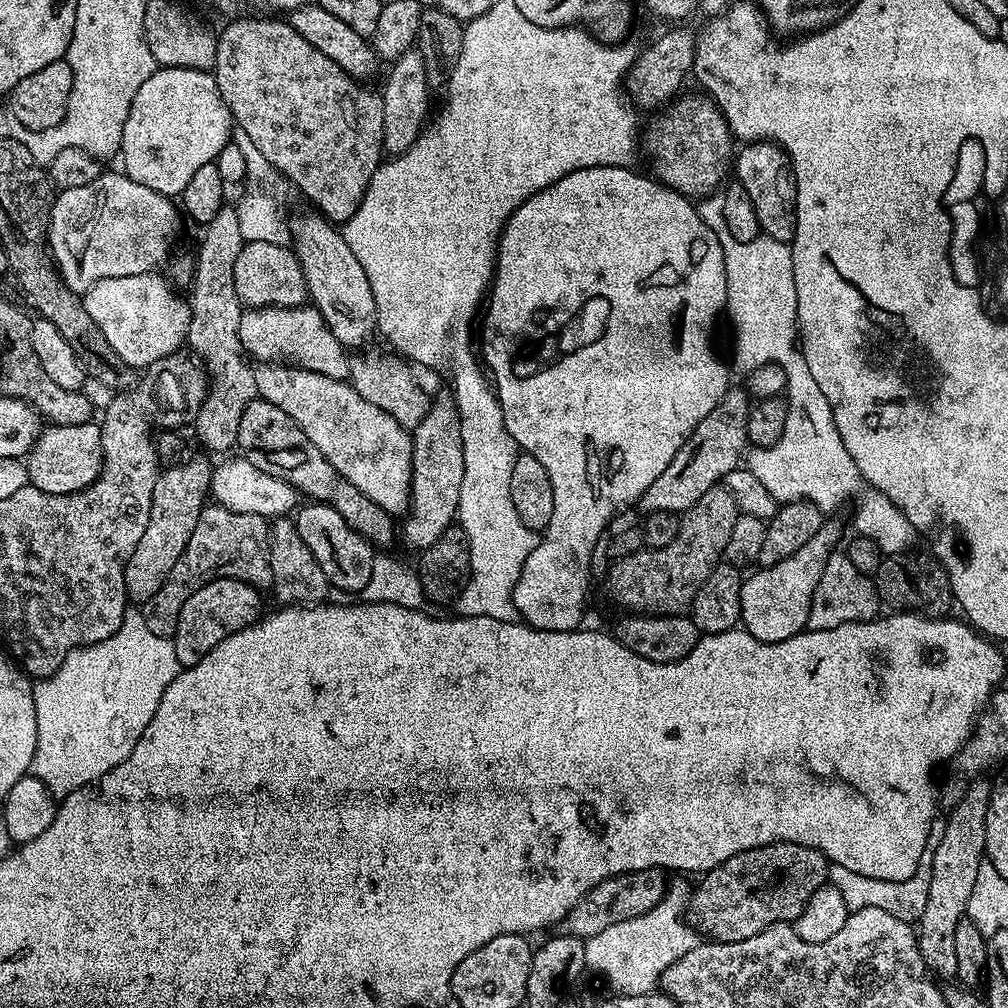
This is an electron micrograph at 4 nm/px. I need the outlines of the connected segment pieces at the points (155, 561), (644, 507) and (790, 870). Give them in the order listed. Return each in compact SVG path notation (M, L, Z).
M204 456L181 459L180 463L165 467L156 477L154 498L150 498L150 522L146 522L146 531L138 546L134 546L130 562L126 562L124 589L133 605L142 606L158 594L170 570L174 570L174 562L178 562L182 550L186 550L186 542L190 542L194 526L198 526L200 510L210 496L214 467L213 461L208 461L209 457Z
M729 387L718 406L714 406L714 410L710 410L710 414L706 414L698 426L694 426L682 450L674 454L674 462L670 462L670 466L666 466L666 470L662 470L658 478L646 486L638 501L641 513L683 514L690 506L694 506L694 502L698 502L698 498L702 498L702 494L706 494L706 490L717 487L735 468L741 467L746 456L744 448L749 447L748 419L752 405L753 401L743 387Z
M781 840L734 854L734 858L703 873L704 881L691 889L686 920L712 942L729 944L754 938L771 924L796 921L814 890L828 883L829 867L829 860L818 850Z

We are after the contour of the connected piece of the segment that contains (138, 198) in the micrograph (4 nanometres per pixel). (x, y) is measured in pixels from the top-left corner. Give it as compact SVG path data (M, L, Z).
M104 170L87 186L57 191L52 201L52 217L48 220L46 243L65 287L71 292L83 294L102 278L126 278L156 272L159 264L163 265L169 259L168 240L174 239L180 232L182 212L177 205L176 209L172 204L175 204L173 197L163 196L150 190L150 186L134 182L120 170Z

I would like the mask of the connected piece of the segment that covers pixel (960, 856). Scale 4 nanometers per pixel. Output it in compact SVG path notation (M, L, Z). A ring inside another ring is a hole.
M976 778L960 796L952 808L948 821L942 824L944 833L931 849L932 874L930 894L926 896L926 910L918 921L918 939L924 967L929 973L940 976L956 976L958 958L954 955L954 933L958 922L965 919L970 894L974 894L974 882L978 879L978 866L986 860L986 814L992 797L991 779Z

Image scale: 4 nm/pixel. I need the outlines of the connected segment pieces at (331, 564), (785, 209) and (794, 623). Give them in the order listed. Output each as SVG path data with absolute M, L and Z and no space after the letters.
M308 502L297 507L294 512L294 523L298 534L302 534L302 542L310 546L310 554L322 566L322 574L326 574L329 585L333 589L341 588L344 592L358 594L370 582L370 570L374 566L374 551L372 541L367 540L358 530L354 530L329 504Z
M748 142L734 156L734 180L750 194L754 204L754 214L758 214L758 226L761 233L774 238L779 244L788 244L796 229L796 179L792 177L792 162L783 148L775 142Z
M825 522L799 550L794 550L790 558L782 558L769 568L757 567L752 577L740 586L740 624L743 631L762 642L782 642L786 638L796 636L808 626L810 602L814 598L814 590L818 586L818 578L822 578L822 570L826 570L826 558L837 547L836 539L840 536L832 522Z

